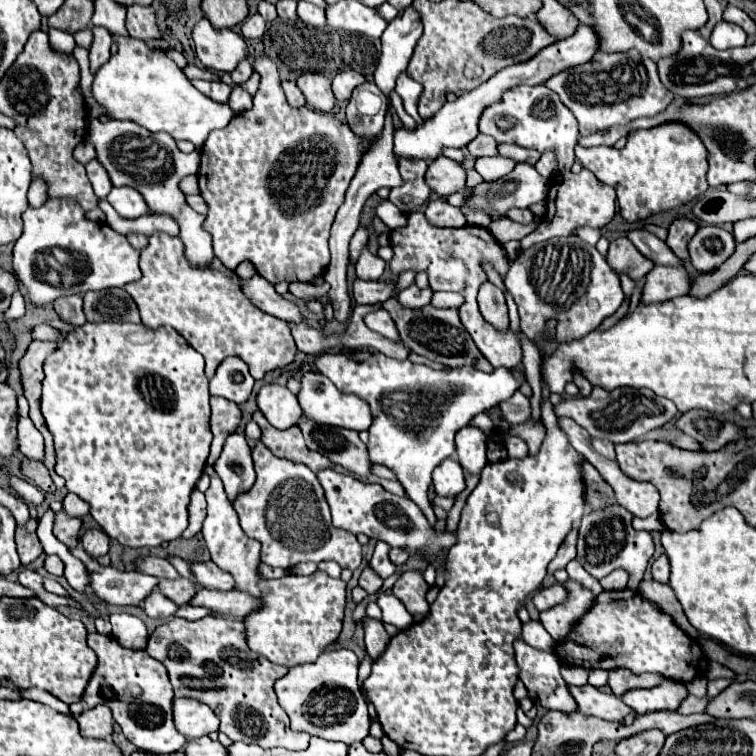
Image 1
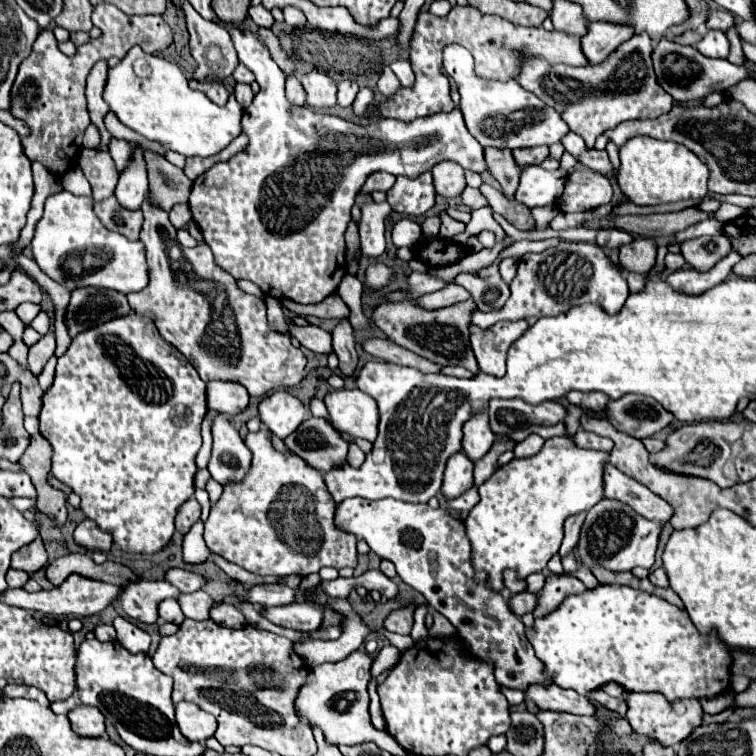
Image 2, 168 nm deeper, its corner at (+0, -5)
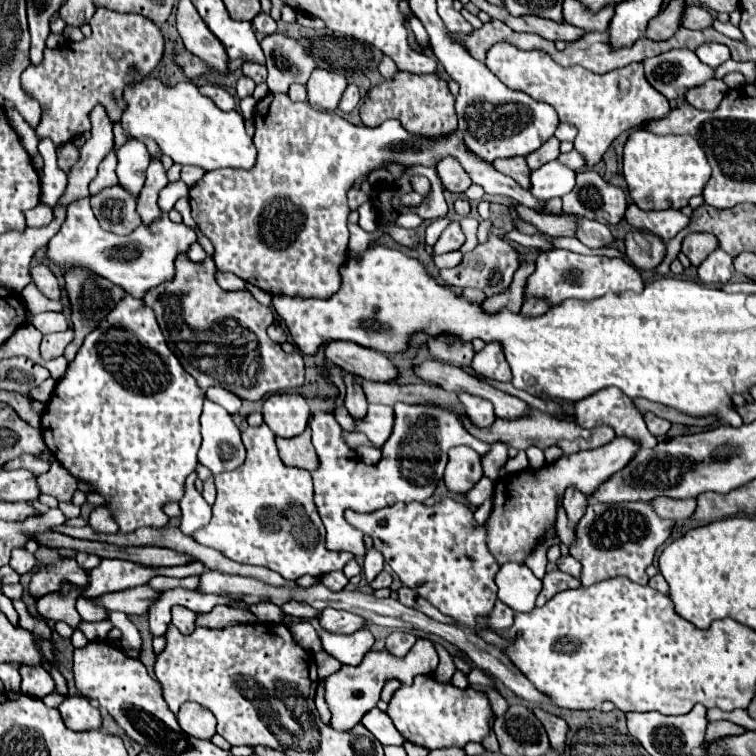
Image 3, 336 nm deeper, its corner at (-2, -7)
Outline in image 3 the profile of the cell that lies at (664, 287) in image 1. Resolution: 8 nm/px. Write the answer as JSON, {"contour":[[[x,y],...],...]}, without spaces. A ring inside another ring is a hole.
{"contour":[[[715,249],[697,269],[697,277],[699,283],[705,285],[725,285],[731,279],[731,271],[733,271],[733,257],[721,249]]]}

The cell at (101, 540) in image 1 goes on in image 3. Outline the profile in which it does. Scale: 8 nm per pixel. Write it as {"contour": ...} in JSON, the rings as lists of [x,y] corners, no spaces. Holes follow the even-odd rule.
{"contour":[[[95,507],[93,509],[93,513],[89,517],[89,525],[93,527],[95,533],[117,533],[119,531],[111,513],[105,507]]]}

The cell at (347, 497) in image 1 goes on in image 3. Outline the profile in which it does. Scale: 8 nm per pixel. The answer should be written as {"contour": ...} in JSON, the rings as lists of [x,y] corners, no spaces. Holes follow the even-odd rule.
{"contour":[[[453,499],[439,501],[433,507],[425,503],[395,503],[371,513],[347,511],[345,519],[373,539],[375,549],[383,553],[403,585],[417,591],[443,615],[451,615],[457,627],[473,631],[501,651],[509,647],[511,639],[503,639],[497,631],[479,631],[475,627],[475,619],[495,607],[497,585],[493,579],[499,565],[489,553],[485,529],[473,519],[469,505]]]}

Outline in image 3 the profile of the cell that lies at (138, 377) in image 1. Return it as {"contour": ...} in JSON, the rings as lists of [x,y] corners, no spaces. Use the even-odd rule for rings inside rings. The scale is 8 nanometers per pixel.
{"contour":[[[125,295],[111,315],[85,337],[83,347],[69,363],[63,379],[57,381],[43,409],[41,431],[55,459],[77,481],[91,485],[107,501],[105,507],[111,511],[121,533],[127,535],[139,527],[163,529],[169,523],[163,507],[171,501],[181,501],[185,479],[199,465],[199,411],[203,399],[205,391],[187,375],[167,347],[153,309],[145,307],[141,299]]]}

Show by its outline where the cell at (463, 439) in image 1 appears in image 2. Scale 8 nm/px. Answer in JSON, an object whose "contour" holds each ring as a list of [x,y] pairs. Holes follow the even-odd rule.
{"contour":[[[487,411],[473,413],[473,417],[465,423],[463,433],[465,433],[463,451],[471,461],[479,461],[495,441],[495,433],[489,427]]]}

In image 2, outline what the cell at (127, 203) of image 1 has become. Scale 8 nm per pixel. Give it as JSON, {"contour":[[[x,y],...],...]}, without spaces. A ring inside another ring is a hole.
{"contour":[[[135,149],[129,165],[119,175],[119,183],[115,187],[115,197],[127,209],[139,209],[147,191],[149,191],[149,187],[147,187],[147,171],[145,171],[143,151]]]}

